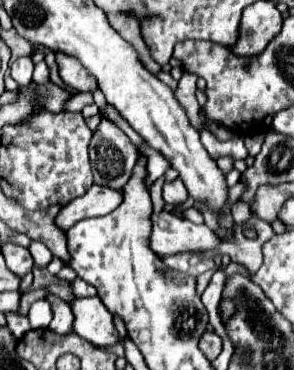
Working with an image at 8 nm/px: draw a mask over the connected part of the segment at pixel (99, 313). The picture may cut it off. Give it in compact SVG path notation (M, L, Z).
M82 297L70 301L70 309L74 313L74 333L82 339L90 341L96 347L106 347L118 341L118 331L112 323L110 313L98 297Z

